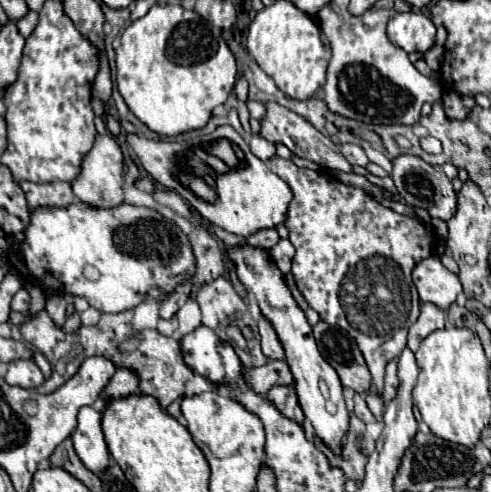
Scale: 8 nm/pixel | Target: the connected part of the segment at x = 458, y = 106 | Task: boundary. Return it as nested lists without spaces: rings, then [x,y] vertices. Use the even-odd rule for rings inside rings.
[[[452,89],[445,90],[442,97],[442,105],[446,115],[450,119],[463,120],[467,112],[475,106],[474,97],[462,96],[455,93]]]

